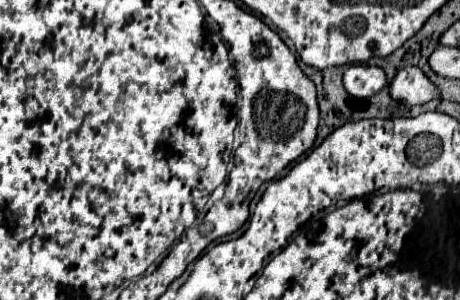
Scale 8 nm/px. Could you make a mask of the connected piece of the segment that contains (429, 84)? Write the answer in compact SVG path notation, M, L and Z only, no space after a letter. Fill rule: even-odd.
M416 66L400 68L390 82L390 96L404 104L426 104L440 96L438 86Z

